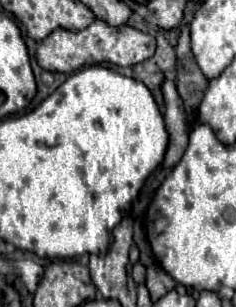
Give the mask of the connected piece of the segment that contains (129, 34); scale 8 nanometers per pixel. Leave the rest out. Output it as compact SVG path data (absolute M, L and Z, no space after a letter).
M95 19L89 27L75 33L67 29L55 29L49 37L45 37L39 43L37 63L47 71L73 73L83 65L95 65L95 63L113 63L119 67L129 67L153 57L153 53L155 53L155 39L149 33L143 33L129 25L111 27L105 21Z

